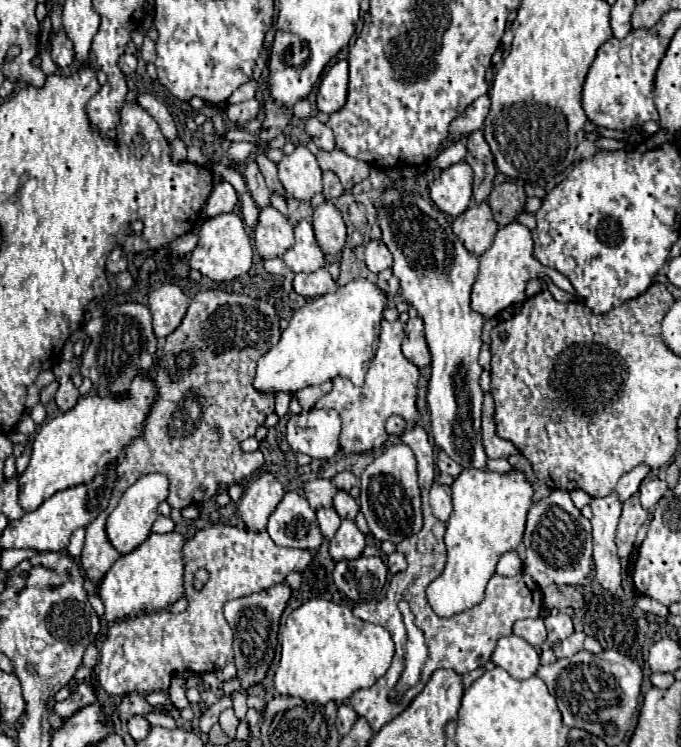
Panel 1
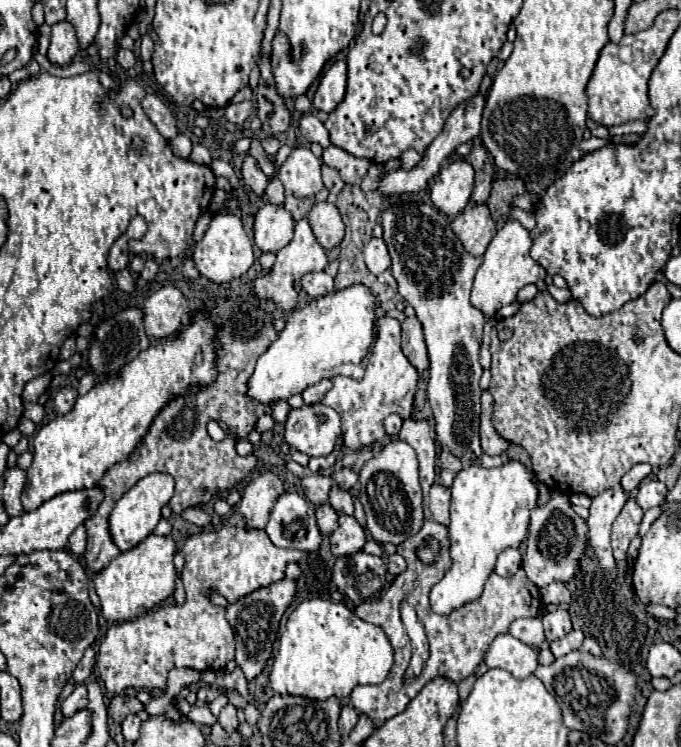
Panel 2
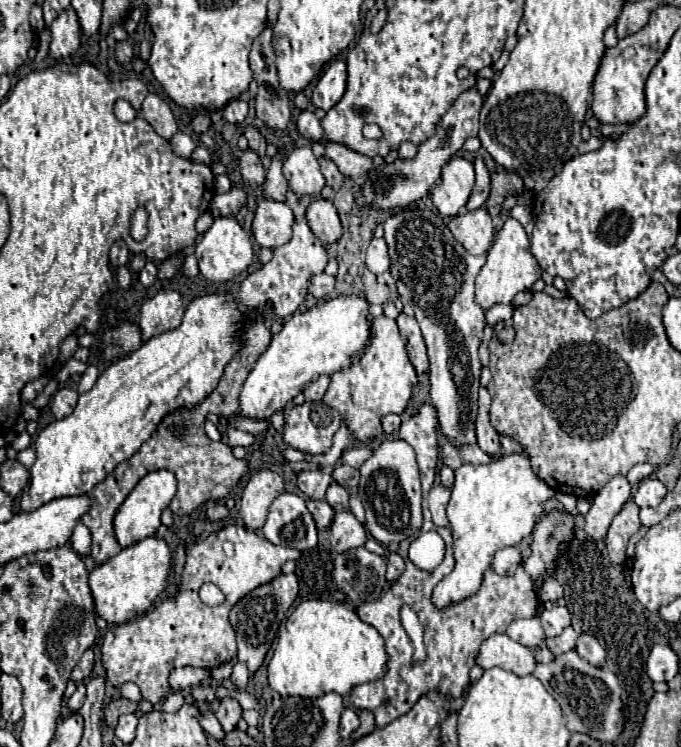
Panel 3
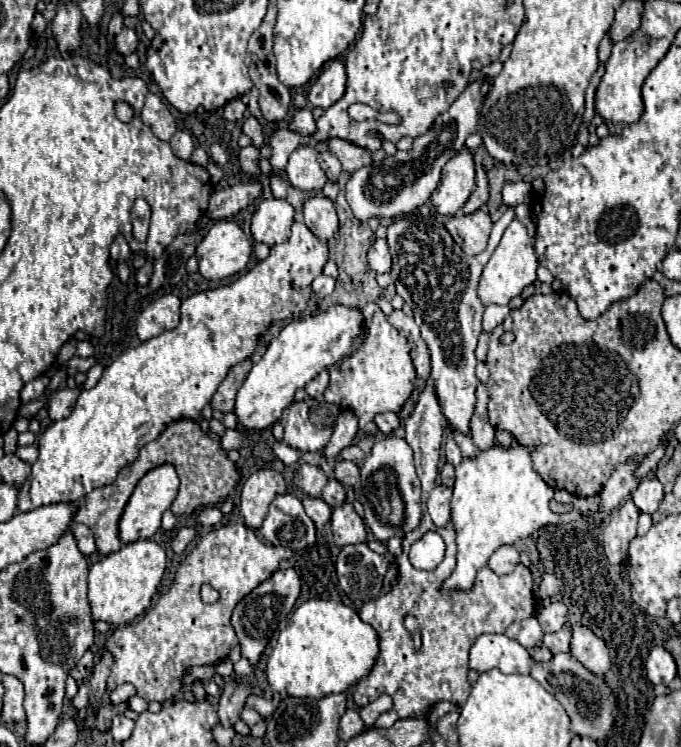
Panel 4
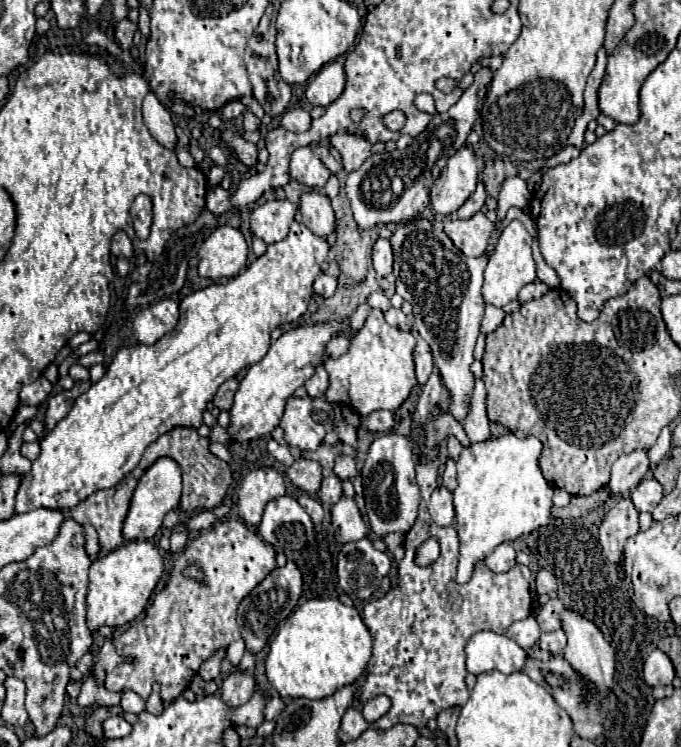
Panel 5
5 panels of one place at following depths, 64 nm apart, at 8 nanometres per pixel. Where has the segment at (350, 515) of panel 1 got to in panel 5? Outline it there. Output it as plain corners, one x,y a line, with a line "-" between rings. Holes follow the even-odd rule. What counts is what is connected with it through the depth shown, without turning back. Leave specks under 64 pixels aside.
334,474
328,476
328,478
324,478
322,488
318,492
318,498
320,498
322,504
328,504
328,506
336,504
336,500
342,498
342,484
340,484
340,480

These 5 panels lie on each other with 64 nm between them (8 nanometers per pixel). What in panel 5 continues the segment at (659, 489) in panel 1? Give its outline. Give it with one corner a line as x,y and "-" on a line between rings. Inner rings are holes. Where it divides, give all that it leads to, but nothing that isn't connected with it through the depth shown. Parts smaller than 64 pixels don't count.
652,476
644,478
632,492
632,502
640,512
652,512
660,504
660,500
662,500
662,484

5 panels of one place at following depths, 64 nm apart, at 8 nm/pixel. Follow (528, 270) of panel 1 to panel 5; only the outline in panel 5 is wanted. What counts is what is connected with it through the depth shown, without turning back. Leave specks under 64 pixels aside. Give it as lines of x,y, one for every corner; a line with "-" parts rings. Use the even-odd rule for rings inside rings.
512,220
504,230
502,236
494,248
494,254
488,260
488,266
484,270
484,286
482,286
482,298
488,304
494,304
498,308
506,306
510,300
516,300
518,292
536,280
536,262
532,258
532,236
526,232
524,224
518,220

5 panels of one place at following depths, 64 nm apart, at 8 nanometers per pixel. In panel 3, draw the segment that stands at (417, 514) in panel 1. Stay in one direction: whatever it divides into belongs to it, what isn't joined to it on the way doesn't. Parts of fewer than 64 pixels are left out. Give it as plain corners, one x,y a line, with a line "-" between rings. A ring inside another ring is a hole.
400,438
384,440
360,466
358,498
366,510
366,528
380,544
402,542
418,534
422,528
422,492
414,448

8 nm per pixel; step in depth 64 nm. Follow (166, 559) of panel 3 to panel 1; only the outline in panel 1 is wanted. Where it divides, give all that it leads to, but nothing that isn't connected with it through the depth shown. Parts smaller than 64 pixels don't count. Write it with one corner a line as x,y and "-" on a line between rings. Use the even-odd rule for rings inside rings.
180,532
150,534
136,550
120,556
100,584
100,600
106,606
104,618
116,622
118,618
128,618
140,612
154,612
172,606
176,600
184,598
184,556
182,546
186,538

